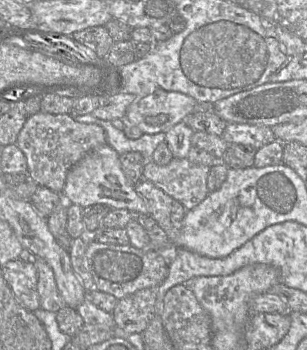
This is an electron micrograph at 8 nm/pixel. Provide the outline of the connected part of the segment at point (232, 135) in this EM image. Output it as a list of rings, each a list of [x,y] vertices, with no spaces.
[[[227,123],[222,137],[228,144],[242,144],[255,149],[275,140],[271,127],[240,123]]]

